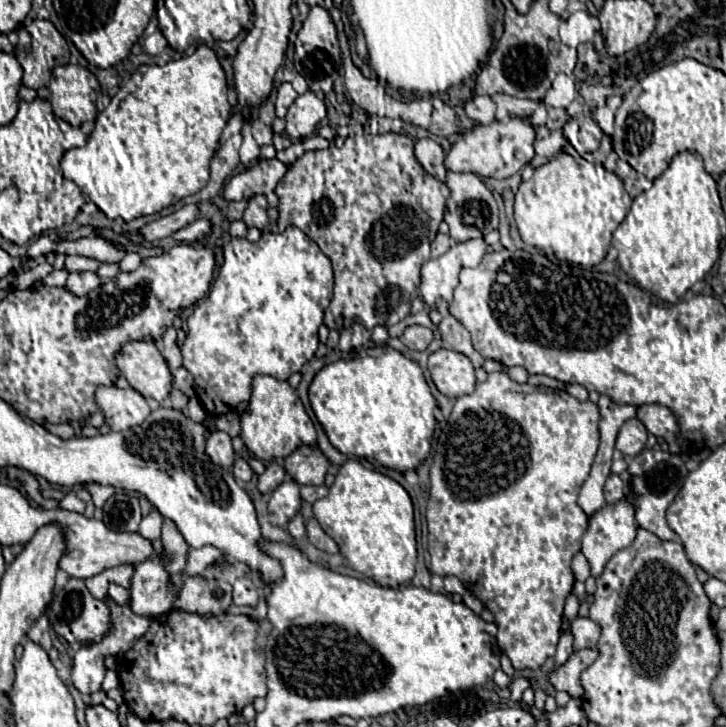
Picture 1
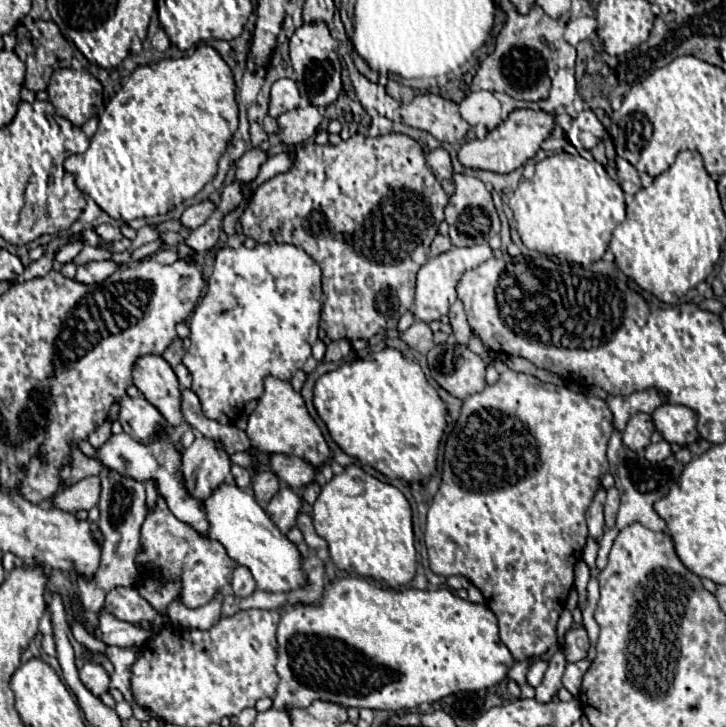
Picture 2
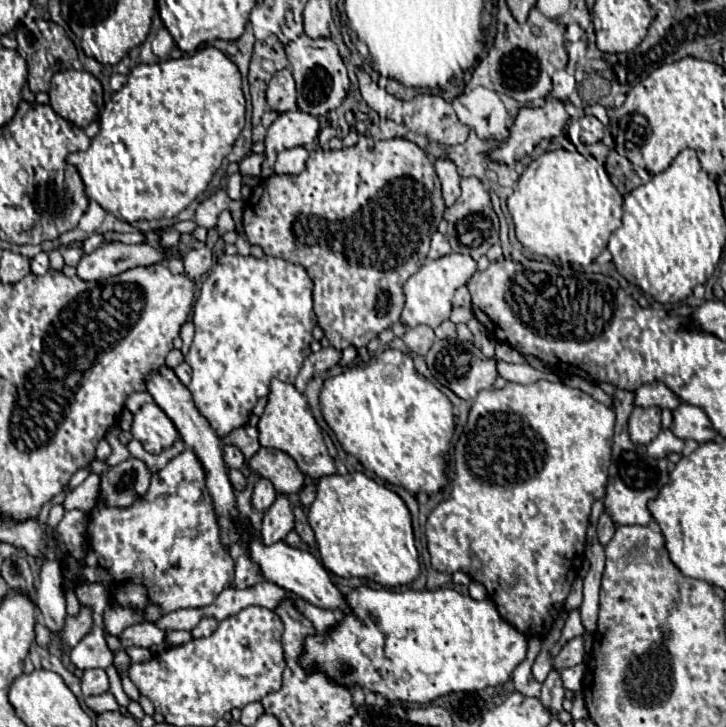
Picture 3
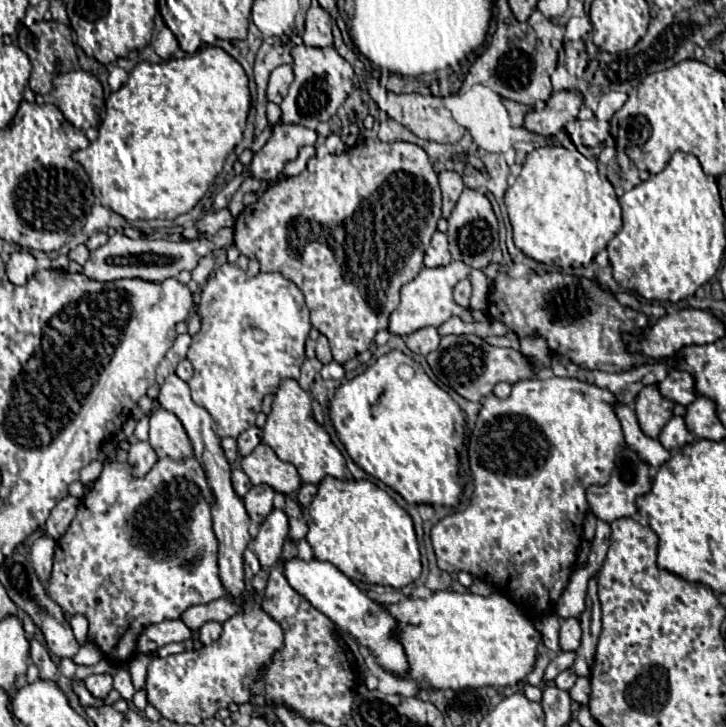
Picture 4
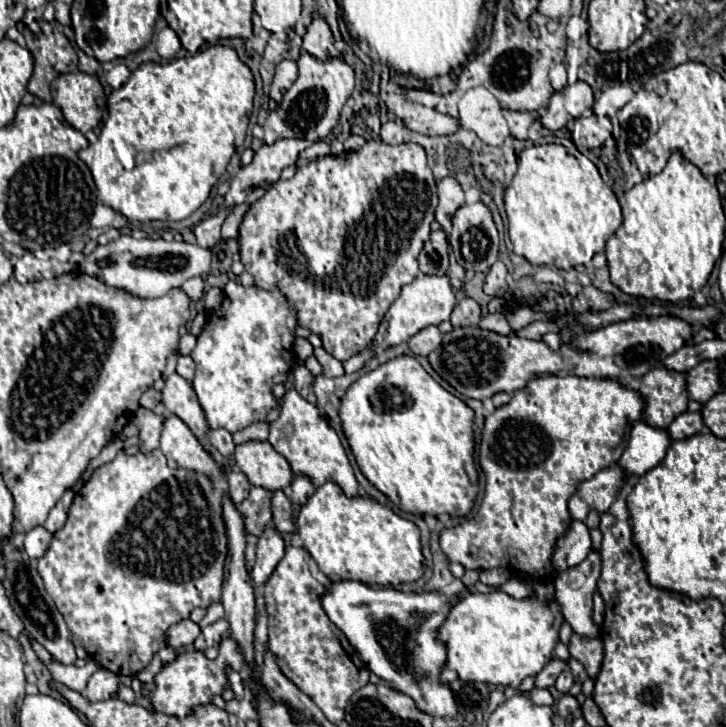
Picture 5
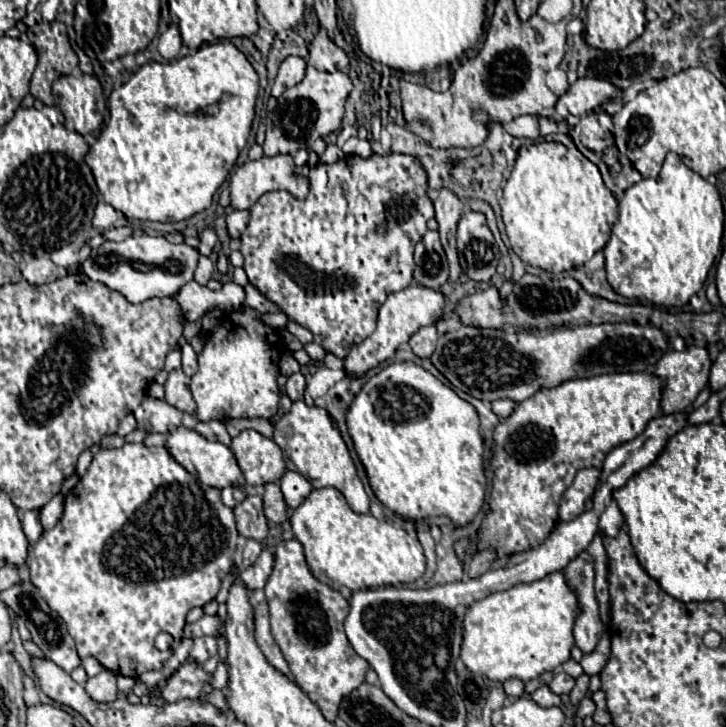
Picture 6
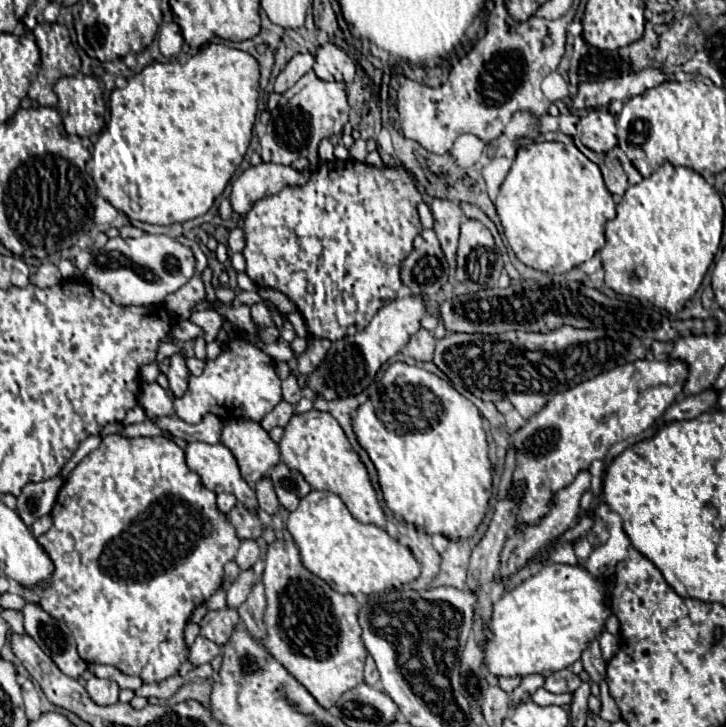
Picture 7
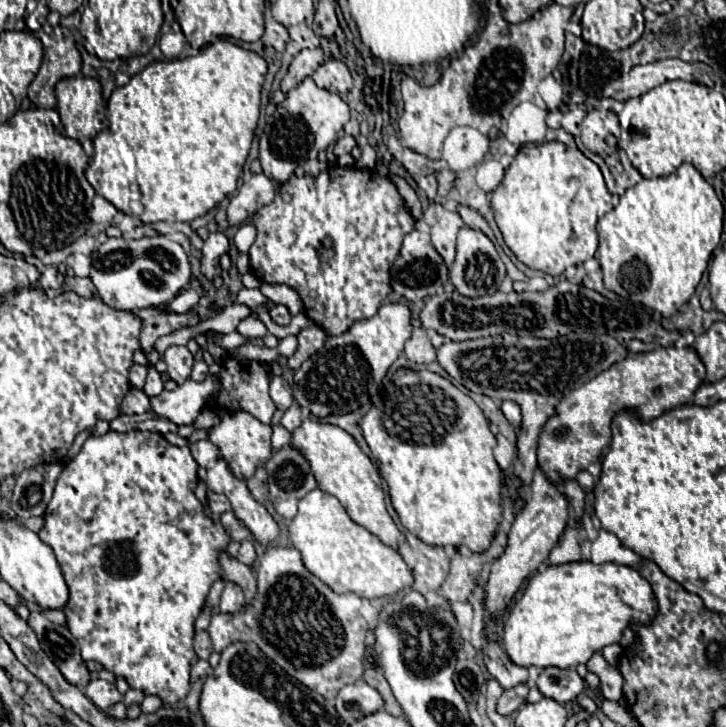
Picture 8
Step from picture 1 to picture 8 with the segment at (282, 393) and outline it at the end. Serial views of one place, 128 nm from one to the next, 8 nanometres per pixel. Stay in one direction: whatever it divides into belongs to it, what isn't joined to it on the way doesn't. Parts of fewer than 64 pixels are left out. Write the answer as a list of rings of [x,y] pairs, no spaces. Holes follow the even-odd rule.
[[[304,420],[300,428],[292,432],[292,446],[298,448],[310,462],[312,472],[318,480],[318,486],[324,492],[330,492],[340,500],[348,516],[358,524],[370,530],[378,540],[394,550],[404,542],[404,534],[398,530],[390,514],[386,512],[384,504],[384,492],[382,492],[382,478],[378,468],[370,462],[370,458],[360,450],[356,440],[342,428],[324,424],[324,422],[314,422],[314,420]]]

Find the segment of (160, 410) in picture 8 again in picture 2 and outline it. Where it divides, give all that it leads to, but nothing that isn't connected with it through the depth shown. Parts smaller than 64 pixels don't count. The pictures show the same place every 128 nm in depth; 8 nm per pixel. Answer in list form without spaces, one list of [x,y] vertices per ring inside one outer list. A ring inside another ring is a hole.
[[[258,244],[252,250],[246,246],[240,246],[238,250],[218,250],[214,272],[208,278],[208,290],[190,318],[192,344],[184,354],[184,366],[192,374],[190,390],[200,398],[206,418],[220,424],[232,424],[250,400],[262,396],[266,376],[288,382],[304,366],[312,356],[312,344],[318,340],[320,308],[324,302],[320,276],[320,266],[304,250],[292,244]]]

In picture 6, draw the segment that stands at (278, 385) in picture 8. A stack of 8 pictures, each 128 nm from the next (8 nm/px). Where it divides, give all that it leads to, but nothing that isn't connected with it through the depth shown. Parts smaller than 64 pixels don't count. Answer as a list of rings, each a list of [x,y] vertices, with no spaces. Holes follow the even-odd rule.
[[[296,372],[296,374],[288,376],[288,382],[286,382],[286,394],[288,394],[290,400],[302,400],[304,388],[306,388],[306,380],[304,380],[302,372]]]

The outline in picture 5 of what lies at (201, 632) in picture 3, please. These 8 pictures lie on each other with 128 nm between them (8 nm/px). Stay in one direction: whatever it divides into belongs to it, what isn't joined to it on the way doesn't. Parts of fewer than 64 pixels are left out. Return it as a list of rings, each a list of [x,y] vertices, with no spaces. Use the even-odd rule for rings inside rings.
[[[218,620],[206,628],[202,628],[202,634],[194,640],[194,650],[204,652],[210,646],[218,646],[218,642],[222,640],[222,634],[228,630],[228,622],[226,620]]]

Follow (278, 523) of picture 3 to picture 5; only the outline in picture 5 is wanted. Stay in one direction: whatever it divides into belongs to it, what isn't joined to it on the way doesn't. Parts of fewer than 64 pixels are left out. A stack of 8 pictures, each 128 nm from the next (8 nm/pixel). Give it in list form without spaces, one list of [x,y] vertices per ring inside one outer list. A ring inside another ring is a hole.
[[[266,528],[264,534],[258,538],[258,554],[256,554],[256,564],[250,570],[250,576],[254,580],[254,586],[258,590],[264,588],[266,580],[274,572],[276,564],[284,556],[284,540],[278,536],[276,528]]]

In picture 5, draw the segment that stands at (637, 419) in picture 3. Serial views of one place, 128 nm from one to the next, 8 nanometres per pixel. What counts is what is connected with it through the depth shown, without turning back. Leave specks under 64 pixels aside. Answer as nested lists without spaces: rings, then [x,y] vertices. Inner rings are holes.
[[[654,368],[642,378],[638,390],[646,400],[644,420],[650,426],[668,428],[668,424],[672,424],[672,420],[688,408],[688,392],[684,392],[684,372]]]

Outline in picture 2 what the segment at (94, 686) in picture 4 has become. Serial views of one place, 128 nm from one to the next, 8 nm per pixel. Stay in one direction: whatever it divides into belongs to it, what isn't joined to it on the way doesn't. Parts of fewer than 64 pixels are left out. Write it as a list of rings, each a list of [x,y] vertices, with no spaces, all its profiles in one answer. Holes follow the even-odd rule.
[[[86,662],[84,668],[80,670],[80,680],[82,680],[82,684],[84,684],[94,696],[100,696],[100,694],[108,692],[110,676],[108,676],[108,672],[106,672],[102,666],[98,666],[98,664]]]

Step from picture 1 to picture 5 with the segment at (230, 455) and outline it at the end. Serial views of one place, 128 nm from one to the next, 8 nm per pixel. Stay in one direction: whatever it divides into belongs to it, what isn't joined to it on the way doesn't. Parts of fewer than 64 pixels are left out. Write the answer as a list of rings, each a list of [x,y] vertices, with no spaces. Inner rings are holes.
[[[120,450],[112,462],[96,468],[92,472],[90,480],[80,488],[80,492],[76,492],[74,502],[68,510],[66,524],[58,532],[54,532],[48,552],[44,552],[44,556],[38,560],[38,574],[44,580],[44,588],[46,588],[48,596],[54,600],[58,612],[64,616],[64,620],[74,636],[74,646],[84,648],[86,654],[94,662],[98,662],[102,668],[106,668],[118,676],[136,676],[140,670],[144,670],[150,664],[152,656],[166,646],[164,632],[172,624],[178,624],[180,620],[188,618],[196,606],[208,608],[210,604],[220,600],[226,556],[228,556],[228,536],[226,536],[224,518],[222,518],[222,496],[212,486],[212,482],[194,470],[168,468],[164,454],[160,450],[152,450],[148,454],[138,452],[134,456]]]

